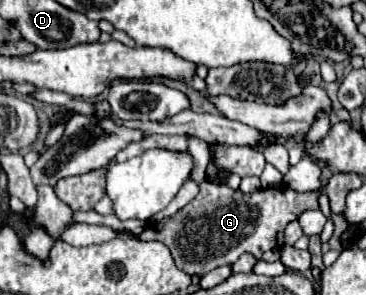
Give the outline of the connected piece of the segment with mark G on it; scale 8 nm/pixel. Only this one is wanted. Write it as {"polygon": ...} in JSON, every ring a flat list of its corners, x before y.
{"polygon":[[154,134,140,142,129,144,117,154,115,160,126,161,153,148,191,152,195,161,190,179,198,183,199,194,183,210,179,210,179,214,157,224,157,232,155,232,157,234,155,240,171,248,177,268,189,276,201,278,223,264,233,264,245,252,251,252,255,258,261,258,261,254,267,250,279,250,283,246,285,226,303,214,303,198,311,198,311,208,313,208,313,192,299,194,291,188,275,186,265,190,261,188,253,194,243,194,239,190,237,192,231,190,225,184,219,186,217,182,207,179,205,170,211,157,209,144,193,136,187,138,187,136]]}

